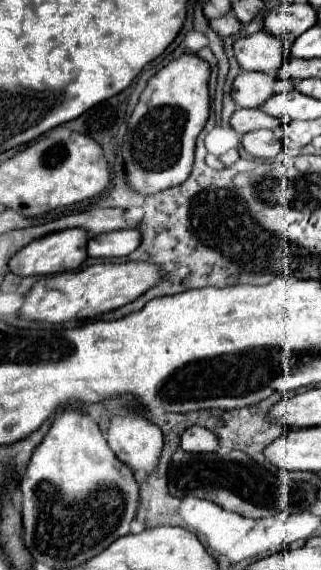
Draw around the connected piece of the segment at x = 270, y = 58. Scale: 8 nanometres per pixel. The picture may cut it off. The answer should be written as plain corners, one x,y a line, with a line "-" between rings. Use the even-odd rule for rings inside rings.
255,32
251,36
239,38
233,44
235,58
241,66
241,70
253,70
263,74
275,74
279,70
279,64
283,64
285,48
293,42
293,36
277,38
267,32

